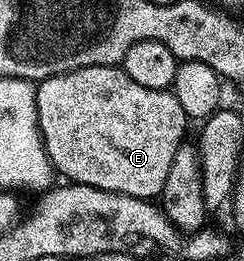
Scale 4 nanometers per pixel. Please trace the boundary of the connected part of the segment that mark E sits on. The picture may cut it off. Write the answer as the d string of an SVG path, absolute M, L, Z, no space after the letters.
M107 64L79 68L66 74L47 76L36 84L36 114L44 149L53 169L73 184L94 186L98 190L152 200L166 186L166 173L178 146L185 143L184 131L190 127L188 115L171 90L150 90L134 82L123 67Z

